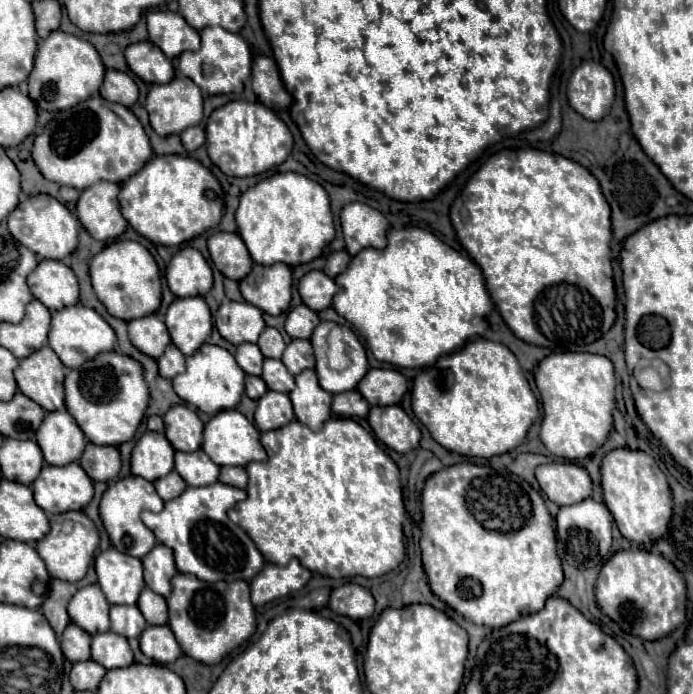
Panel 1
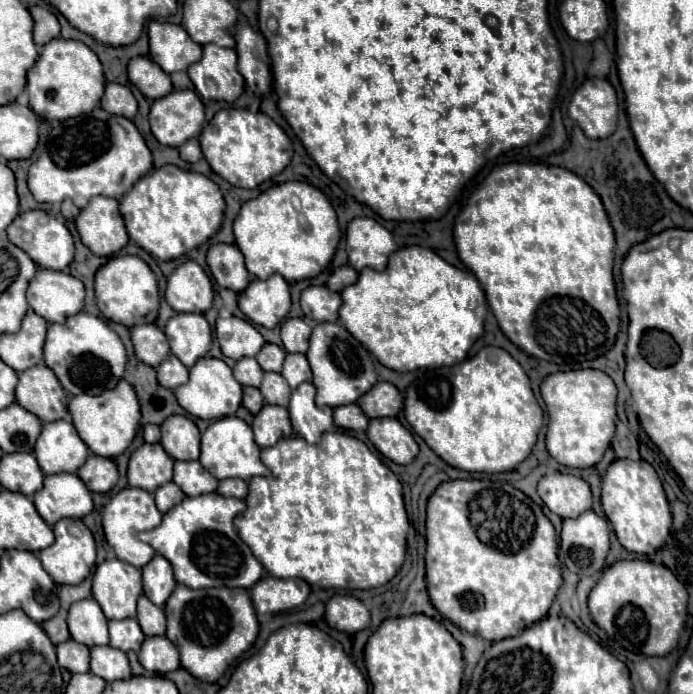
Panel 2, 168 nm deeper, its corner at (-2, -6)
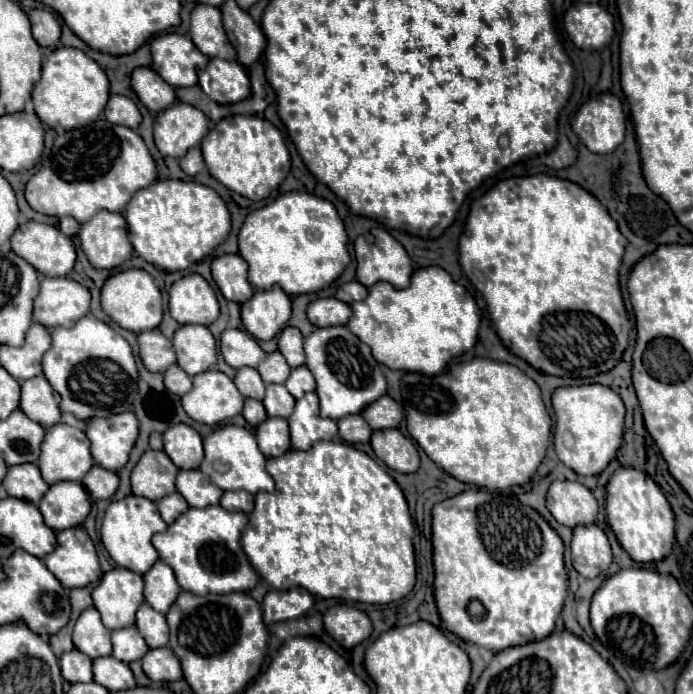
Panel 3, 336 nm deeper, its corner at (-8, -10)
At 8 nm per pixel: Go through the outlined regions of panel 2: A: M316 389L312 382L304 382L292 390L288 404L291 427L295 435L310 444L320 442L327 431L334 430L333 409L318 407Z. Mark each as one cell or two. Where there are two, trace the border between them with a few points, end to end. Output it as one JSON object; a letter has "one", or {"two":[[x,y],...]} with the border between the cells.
{"A":"one"}

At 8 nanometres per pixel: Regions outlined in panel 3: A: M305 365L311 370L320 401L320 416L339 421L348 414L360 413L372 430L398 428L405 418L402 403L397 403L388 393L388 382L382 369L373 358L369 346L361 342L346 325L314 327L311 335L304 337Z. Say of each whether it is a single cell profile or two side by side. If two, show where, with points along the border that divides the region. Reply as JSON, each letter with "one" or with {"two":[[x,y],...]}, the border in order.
{"A":{"two":[[387,393],[370,402],[359,412]]}}

